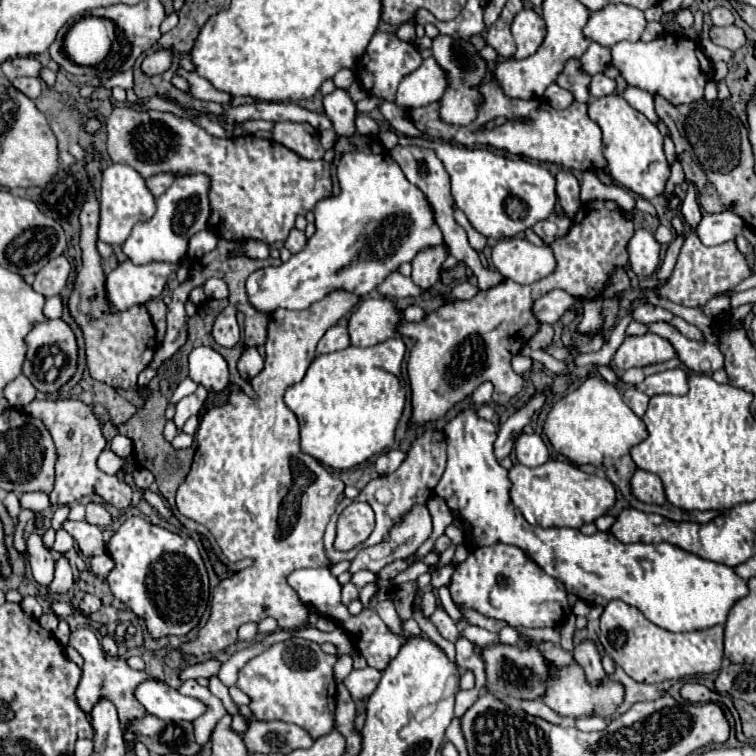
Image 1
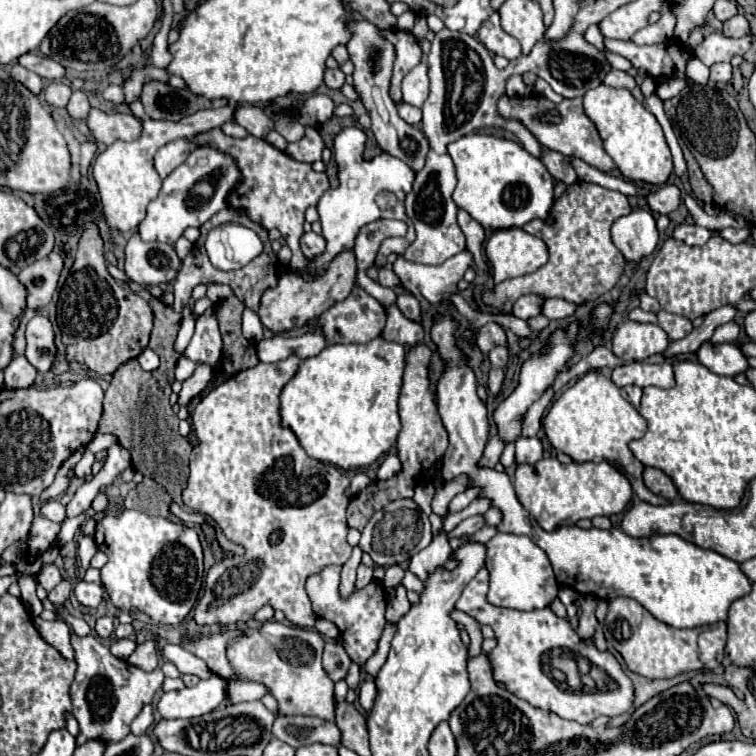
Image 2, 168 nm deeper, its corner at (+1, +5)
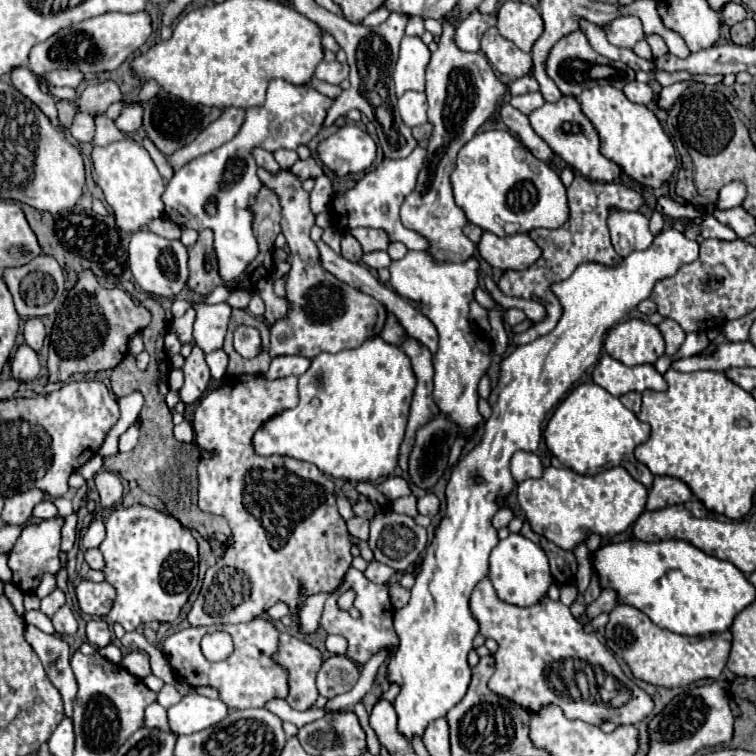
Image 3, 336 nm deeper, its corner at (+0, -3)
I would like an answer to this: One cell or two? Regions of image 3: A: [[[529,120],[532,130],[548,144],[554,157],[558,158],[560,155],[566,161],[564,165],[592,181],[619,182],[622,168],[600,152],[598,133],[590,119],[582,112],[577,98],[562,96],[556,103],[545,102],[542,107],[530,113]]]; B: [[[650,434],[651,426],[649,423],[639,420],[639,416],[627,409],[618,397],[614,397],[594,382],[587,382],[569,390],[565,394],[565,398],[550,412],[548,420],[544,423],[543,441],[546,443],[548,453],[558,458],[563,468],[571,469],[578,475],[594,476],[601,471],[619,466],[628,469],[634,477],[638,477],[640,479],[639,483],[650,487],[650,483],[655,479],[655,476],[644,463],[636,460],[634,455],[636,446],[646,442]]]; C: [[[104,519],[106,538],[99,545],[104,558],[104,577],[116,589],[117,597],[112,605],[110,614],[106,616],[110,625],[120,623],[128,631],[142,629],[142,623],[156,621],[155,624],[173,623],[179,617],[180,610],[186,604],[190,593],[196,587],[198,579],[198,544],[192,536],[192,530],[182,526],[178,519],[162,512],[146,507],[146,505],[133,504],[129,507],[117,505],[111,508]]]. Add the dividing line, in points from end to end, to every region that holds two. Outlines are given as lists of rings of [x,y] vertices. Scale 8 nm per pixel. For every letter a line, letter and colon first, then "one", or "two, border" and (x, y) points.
A: one
B: one
C: one

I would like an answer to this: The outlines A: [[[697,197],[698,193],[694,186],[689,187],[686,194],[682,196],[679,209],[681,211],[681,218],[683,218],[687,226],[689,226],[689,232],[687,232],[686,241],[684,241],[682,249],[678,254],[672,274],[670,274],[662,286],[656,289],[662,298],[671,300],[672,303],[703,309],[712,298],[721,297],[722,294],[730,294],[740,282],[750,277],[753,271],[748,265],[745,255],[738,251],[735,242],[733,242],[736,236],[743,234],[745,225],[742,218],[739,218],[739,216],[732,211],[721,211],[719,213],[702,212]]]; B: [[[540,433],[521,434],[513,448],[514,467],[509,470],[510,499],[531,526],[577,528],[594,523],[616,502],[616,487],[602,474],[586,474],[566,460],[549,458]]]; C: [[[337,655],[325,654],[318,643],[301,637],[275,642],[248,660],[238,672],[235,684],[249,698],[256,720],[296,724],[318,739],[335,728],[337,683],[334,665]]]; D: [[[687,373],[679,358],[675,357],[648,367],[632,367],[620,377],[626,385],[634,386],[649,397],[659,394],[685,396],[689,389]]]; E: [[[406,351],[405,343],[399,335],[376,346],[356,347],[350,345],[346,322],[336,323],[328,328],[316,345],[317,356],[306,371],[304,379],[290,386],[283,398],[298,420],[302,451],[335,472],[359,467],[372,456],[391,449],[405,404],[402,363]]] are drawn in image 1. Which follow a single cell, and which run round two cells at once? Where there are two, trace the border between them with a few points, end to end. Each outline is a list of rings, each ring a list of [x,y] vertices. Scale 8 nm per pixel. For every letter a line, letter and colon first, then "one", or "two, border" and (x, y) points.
A: two, border (702, 212), (696, 224), (695, 235), (705, 245), (732, 241)
B: two, border (549, 458), (544, 463), (534, 466), (515, 462)
C: one
D: two, border (681, 366), (646, 375), (634, 386)
E: two, border (351, 345), (334, 351), (317, 355)

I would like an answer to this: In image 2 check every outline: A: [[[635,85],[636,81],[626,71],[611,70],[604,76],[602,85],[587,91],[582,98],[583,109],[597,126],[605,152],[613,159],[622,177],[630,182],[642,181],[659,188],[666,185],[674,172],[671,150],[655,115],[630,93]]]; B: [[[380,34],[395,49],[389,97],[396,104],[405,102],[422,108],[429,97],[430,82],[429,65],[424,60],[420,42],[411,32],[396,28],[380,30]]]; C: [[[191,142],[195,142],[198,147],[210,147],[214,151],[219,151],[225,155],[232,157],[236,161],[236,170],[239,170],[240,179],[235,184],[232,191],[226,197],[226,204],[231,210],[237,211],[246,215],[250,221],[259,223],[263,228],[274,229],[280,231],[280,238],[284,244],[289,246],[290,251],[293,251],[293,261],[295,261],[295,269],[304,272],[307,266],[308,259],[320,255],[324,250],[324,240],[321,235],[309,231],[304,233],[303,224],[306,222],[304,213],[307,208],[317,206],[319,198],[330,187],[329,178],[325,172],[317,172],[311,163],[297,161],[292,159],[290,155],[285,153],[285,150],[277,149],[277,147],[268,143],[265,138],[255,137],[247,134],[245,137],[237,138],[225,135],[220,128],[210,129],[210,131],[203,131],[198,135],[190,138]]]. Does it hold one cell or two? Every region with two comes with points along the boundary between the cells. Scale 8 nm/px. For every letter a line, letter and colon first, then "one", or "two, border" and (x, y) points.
A: two, border (602, 84), (604, 83), (615, 88), (624, 87), (629, 90)
B: two, border (423, 60), (413, 66), (401, 79), (402, 101)
C: two, border (303, 232), (299, 236), (299, 249), (308, 258)

